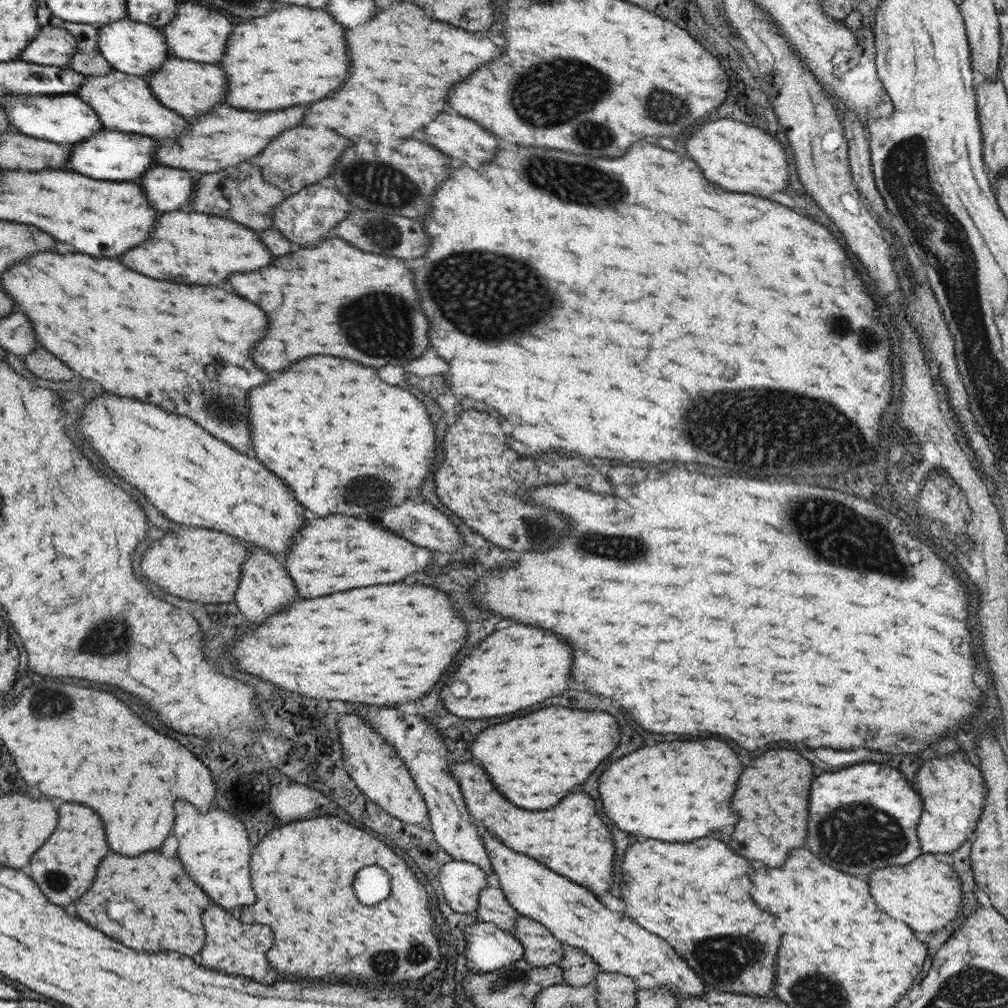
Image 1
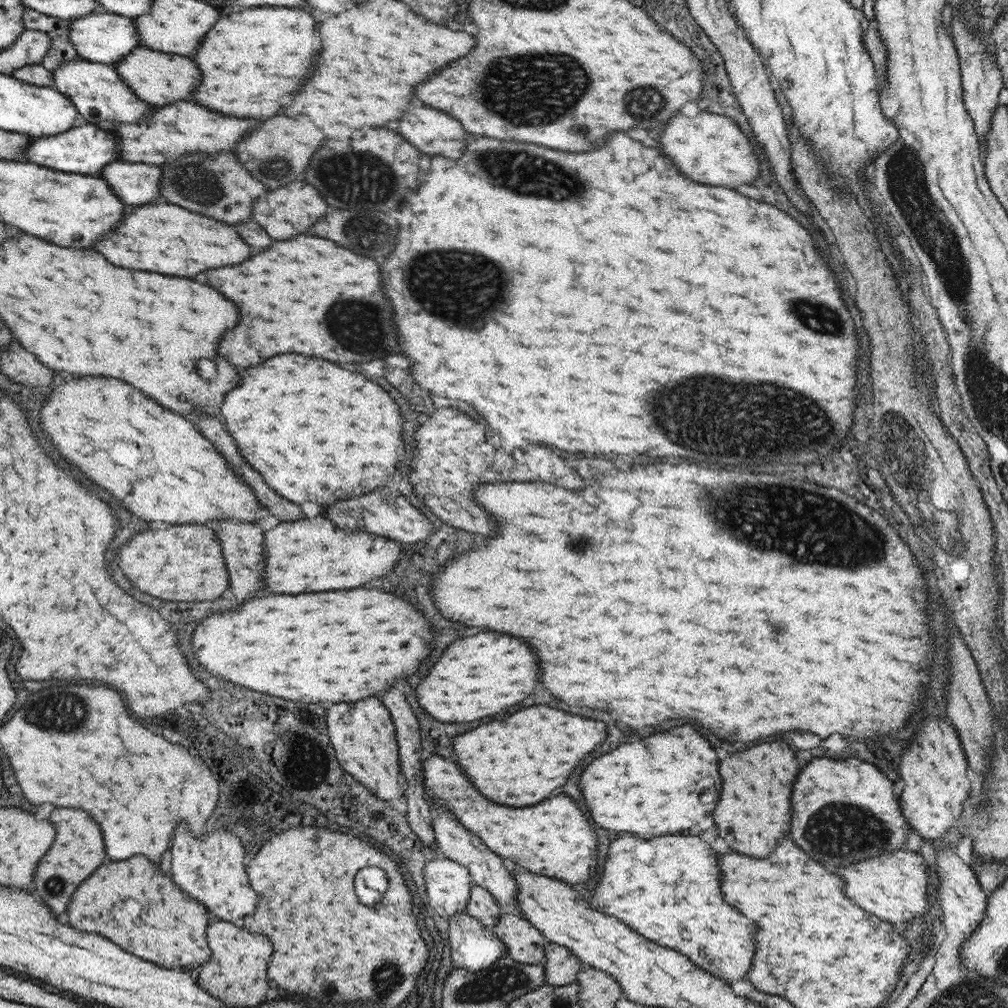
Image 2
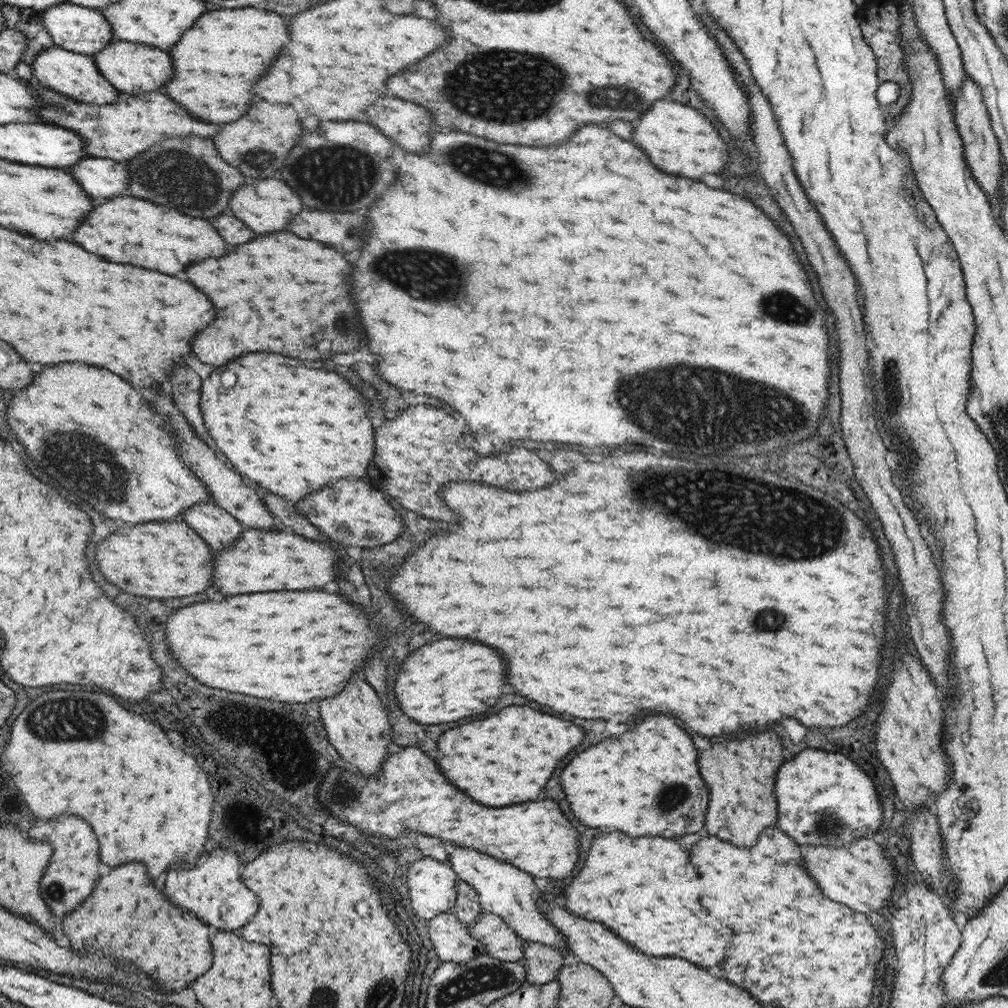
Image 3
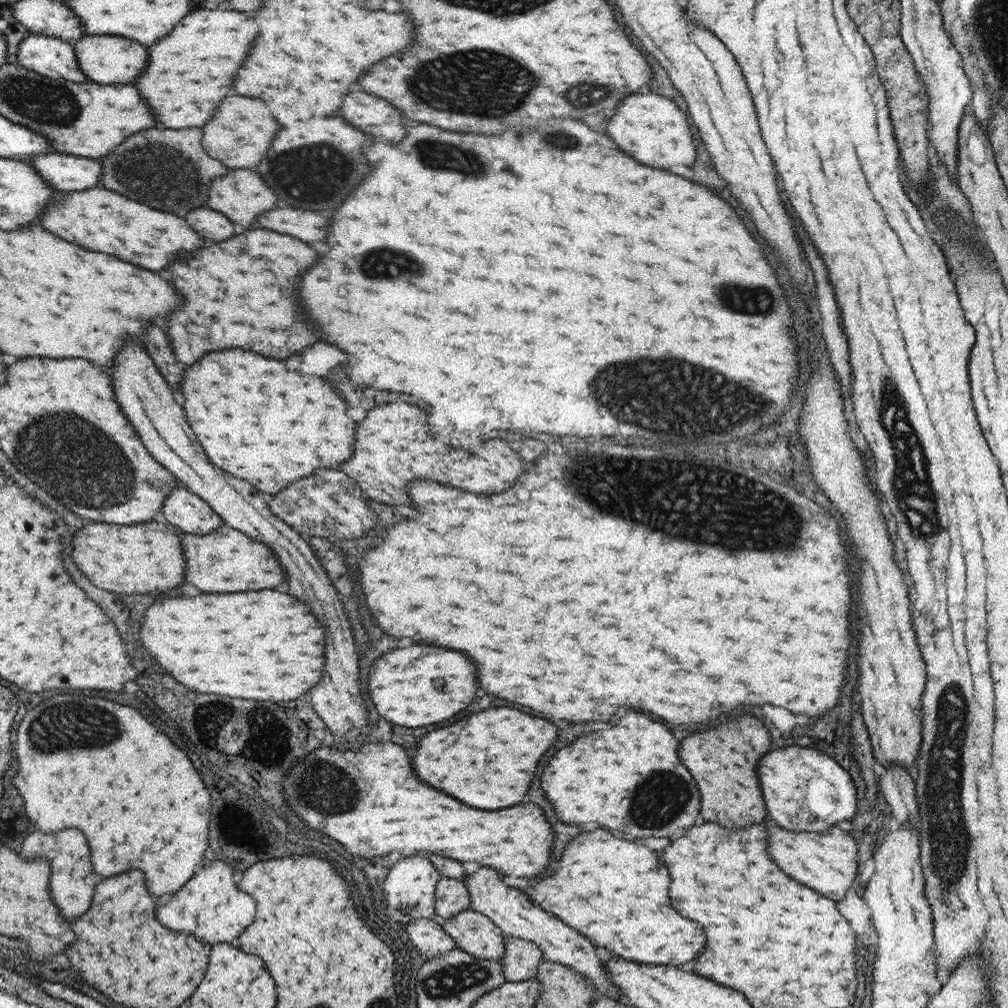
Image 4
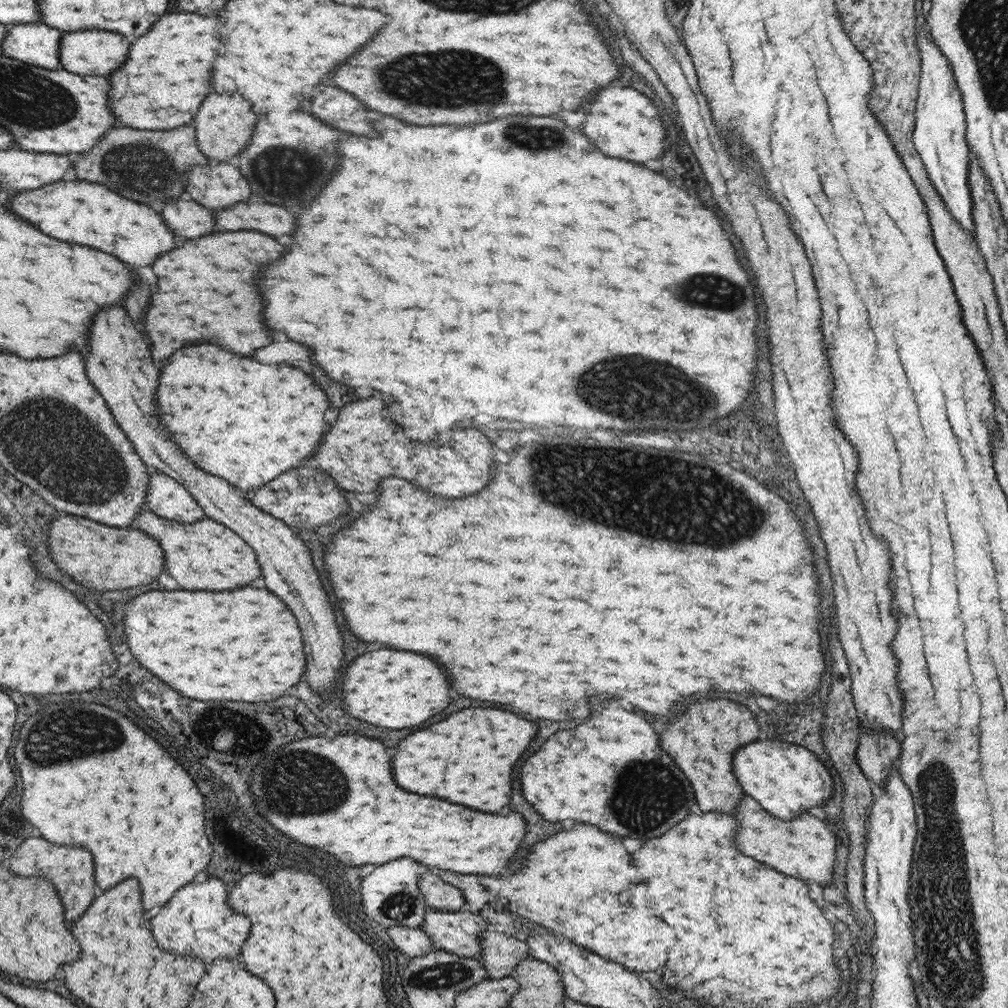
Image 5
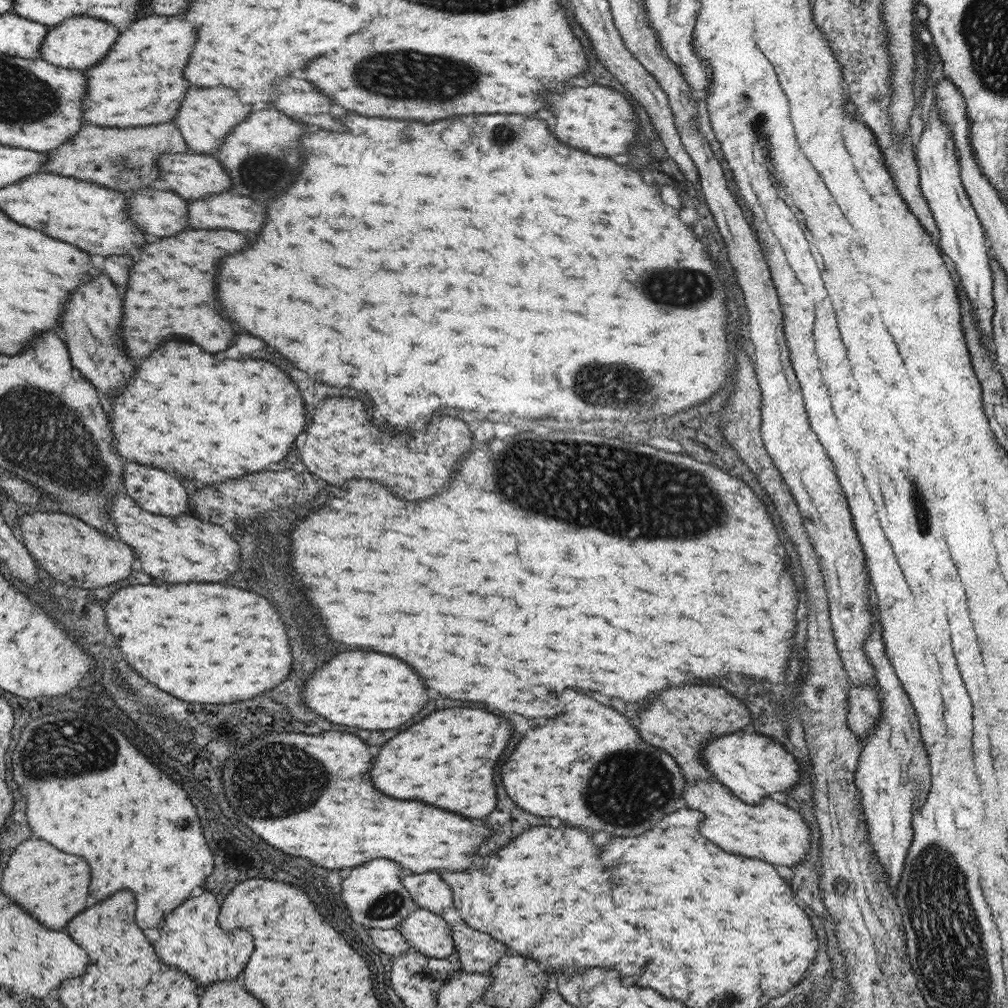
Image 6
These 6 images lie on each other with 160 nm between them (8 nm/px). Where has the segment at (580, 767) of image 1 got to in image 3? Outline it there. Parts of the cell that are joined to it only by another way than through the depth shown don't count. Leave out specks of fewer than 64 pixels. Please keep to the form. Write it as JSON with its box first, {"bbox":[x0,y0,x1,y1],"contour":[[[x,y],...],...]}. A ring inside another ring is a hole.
{"bbox":[438,706,586,806],"contour":[[[508,706],[490,718],[476,720],[444,732],[438,740],[438,766],[458,788],[470,792],[474,800],[486,806],[510,806],[534,800],[562,760],[580,746],[586,730],[562,718]]]}

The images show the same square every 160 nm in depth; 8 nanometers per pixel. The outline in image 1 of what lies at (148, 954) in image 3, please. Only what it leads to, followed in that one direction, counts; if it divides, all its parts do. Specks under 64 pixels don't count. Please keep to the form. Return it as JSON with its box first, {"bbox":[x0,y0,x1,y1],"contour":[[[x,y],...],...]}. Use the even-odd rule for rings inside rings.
{"bbox":[76,852,208,956],"contour":[[[146,852],[128,858],[112,854],[102,860],[94,888],[90,888],[90,892],[86,892],[86,896],[76,902],[76,914],[82,916],[82,920],[88,924],[94,924],[94,928],[102,928],[102,932],[108,936],[122,940],[122,944],[138,948],[138,952],[174,950],[194,956],[202,950],[204,944],[204,928],[200,916],[208,902],[208,896],[190,878],[178,856],[166,858],[160,852]],[[108,902],[112,904],[112,914],[106,912]]]}

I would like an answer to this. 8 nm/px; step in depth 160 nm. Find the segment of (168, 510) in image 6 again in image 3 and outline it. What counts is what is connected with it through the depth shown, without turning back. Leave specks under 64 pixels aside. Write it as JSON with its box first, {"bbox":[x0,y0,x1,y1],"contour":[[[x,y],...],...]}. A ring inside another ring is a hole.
{"bbox":[183,502,246,550],"contour":[[[212,502],[191,506],[183,515],[183,520],[212,550],[232,546],[246,529],[237,517]]]}

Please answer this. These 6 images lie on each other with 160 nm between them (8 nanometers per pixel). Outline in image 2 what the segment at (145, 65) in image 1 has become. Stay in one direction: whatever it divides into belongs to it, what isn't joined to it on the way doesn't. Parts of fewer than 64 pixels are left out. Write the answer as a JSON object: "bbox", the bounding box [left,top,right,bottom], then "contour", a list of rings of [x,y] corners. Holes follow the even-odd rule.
{"bbox":[68,10,142,66],"contour":[[[100,10],[68,20],[68,22],[69,39],[80,53],[81,58],[88,61],[98,61],[100,64],[114,66],[142,45],[134,20],[124,15]]]}

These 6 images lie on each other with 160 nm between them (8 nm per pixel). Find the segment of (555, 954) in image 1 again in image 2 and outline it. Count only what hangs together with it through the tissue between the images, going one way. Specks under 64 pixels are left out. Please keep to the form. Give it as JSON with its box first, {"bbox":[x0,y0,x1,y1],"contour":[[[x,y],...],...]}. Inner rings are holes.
{"bbox":[490,914,548,964],"contour":[[[502,914],[499,921],[490,928],[494,936],[500,938],[507,946],[507,956],[524,964],[541,964],[545,958],[545,943],[548,941],[543,937],[529,920],[523,916],[514,914]]]}

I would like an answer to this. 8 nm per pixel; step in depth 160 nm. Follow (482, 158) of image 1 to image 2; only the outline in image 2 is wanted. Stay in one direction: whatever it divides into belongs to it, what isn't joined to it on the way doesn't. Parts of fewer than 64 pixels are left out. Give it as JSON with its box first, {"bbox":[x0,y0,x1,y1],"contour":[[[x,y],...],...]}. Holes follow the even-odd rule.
{"bbox":[398,108,471,158],"contour":[[[414,108],[402,116],[398,132],[423,155],[450,158],[462,156],[471,136],[460,121],[434,108]]]}

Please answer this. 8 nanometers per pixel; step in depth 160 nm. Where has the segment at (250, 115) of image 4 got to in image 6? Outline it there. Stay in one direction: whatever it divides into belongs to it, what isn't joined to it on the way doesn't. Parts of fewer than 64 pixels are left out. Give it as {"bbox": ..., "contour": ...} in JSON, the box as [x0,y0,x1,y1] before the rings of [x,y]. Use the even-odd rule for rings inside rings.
{"bbox":[176,88,252,155],"contour":[[[192,88],[186,94],[186,100],[182,100],[182,112],[176,116],[176,124],[181,129],[182,136],[191,152],[214,155],[223,145],[225,138],[248,115],[252,113],[252,106],[242,104],[240,96],[232,88]]]}

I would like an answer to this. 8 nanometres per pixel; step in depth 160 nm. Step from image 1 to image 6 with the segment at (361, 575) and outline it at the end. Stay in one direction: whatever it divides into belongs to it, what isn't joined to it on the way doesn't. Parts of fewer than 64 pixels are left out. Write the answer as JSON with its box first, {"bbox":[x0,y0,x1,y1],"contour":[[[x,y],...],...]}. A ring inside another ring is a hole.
{"bbox":[109,491,240,582],"contour":[[[124,491],[117,492],[109,509],[117,525],[117,538],[134,547],[142,570],[168,582],[220,582],[238,572],[240,546],[232,540],[226,526],[212,524],[192,514],[162,516],[146,511]]]}

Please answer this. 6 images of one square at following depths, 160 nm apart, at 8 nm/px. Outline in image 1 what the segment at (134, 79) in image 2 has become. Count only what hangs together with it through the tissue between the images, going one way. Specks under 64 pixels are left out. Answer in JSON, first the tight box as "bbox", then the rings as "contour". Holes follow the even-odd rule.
{"bbox":[146,56,228,118],"contour":[[[172,56],[158,70],[146,76],[146,80],[162,104],[185,118],[197,118],[208,113],[211,108],[225,104],[228,80],[226,80],[226,71],[218,64],[199,63]]]}

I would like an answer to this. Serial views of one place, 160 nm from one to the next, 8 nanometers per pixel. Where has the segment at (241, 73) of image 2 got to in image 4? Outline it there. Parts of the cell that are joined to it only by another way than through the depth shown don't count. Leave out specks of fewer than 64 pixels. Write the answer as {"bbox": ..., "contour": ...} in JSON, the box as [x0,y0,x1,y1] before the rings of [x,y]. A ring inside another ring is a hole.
{"bbox":[136,10,258,129],"contour":[[[198,10],[186,16],[170,36],[150,46],[150,64],[136,86],[152,106],[159,127],[202,129],[208,124],[218,104],[230,96],[232,72],[236,78],[256,36],[258,24],[244,12]]]}

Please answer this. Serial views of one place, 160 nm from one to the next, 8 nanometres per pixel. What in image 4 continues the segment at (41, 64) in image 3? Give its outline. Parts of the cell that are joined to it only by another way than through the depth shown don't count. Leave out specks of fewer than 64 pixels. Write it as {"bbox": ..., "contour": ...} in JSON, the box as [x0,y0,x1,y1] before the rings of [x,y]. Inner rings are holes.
{"bbox":[16,33,90,82],"contour":[[[31,33],[20,43],[16,55],[16,62],[42,76],[90,82],[78,64],[73,44],[61,37]]]}

